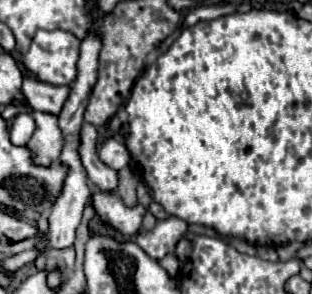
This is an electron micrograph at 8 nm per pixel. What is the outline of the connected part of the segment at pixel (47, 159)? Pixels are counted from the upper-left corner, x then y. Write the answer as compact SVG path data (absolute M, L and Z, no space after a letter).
M33 111L31 117L35 119L37 129L27 143L27 149L31 151L35 165L49 167L61 155L61 131L57 129L57 117L41 111Z

